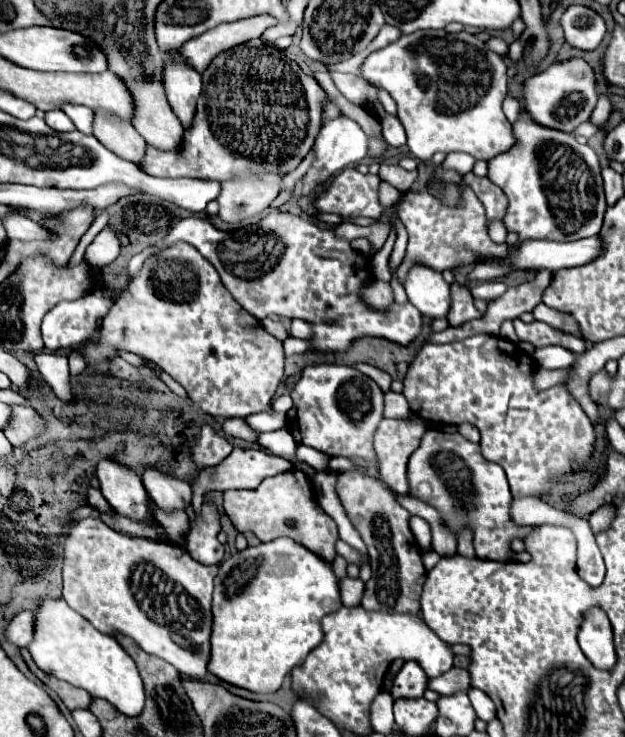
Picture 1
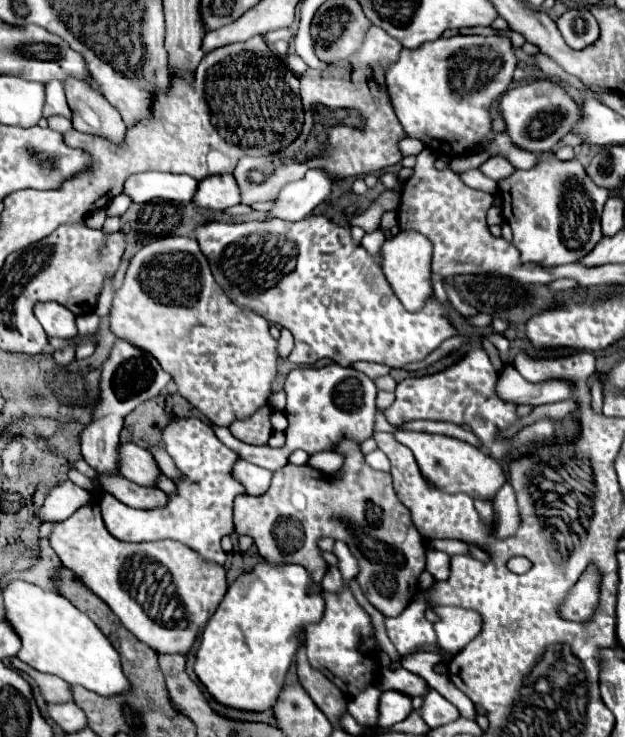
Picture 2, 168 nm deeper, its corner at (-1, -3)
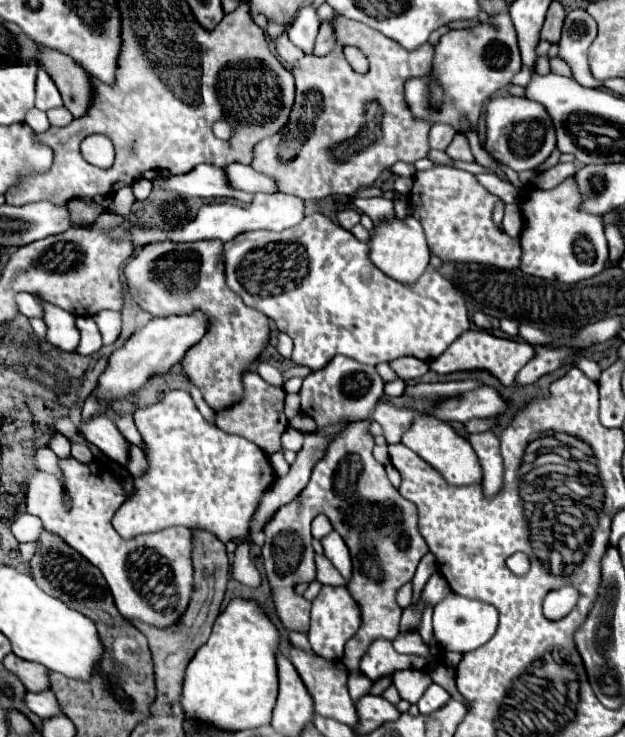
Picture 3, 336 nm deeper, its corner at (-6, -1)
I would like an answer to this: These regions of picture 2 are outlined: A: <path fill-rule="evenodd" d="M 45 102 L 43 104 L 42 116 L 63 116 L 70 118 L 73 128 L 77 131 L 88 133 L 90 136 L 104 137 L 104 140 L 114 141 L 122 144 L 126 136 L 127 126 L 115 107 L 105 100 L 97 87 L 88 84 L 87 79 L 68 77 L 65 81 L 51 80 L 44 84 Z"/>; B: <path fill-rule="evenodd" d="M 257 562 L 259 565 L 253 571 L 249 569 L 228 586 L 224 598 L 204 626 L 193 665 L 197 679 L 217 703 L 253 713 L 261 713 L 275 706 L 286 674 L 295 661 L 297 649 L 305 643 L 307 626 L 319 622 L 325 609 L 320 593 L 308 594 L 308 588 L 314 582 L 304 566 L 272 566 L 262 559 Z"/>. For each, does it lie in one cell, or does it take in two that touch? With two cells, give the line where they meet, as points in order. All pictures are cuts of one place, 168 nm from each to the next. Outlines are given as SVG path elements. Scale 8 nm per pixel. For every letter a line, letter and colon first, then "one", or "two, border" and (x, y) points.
A: two, border (62, 82), (64, 97), (71, 113), (70, 118)
B: one

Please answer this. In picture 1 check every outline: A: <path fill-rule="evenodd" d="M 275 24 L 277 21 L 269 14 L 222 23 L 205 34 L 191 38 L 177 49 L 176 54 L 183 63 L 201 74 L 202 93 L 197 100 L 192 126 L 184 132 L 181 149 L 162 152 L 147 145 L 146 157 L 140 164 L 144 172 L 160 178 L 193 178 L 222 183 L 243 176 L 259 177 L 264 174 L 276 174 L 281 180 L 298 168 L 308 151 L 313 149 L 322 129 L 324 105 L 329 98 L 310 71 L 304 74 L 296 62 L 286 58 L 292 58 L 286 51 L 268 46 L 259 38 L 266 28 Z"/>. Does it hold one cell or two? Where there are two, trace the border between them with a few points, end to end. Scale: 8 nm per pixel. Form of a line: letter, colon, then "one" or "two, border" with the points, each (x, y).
A: two, border (258, 38), (253, 37), (243, 43), (234, 45), (230, 49), (225, 49), (201, 74)

